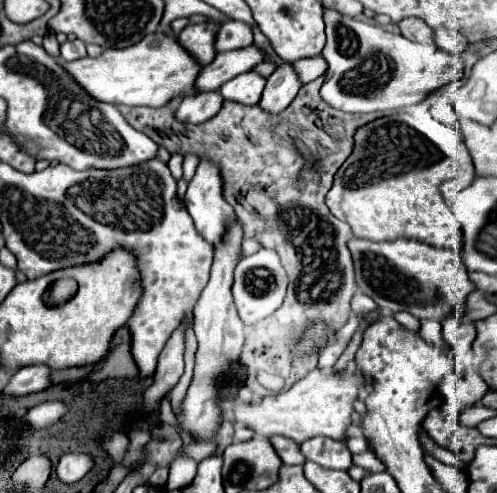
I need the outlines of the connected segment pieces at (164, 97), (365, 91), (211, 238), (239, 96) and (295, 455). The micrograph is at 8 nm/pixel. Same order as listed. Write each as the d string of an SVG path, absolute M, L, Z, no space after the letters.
M161 31L143 37L139 43L127 49L105 49L95 59L85 57L73 63L63 63L63 67L97 101L145 107L161 107L175 99L193 95L195 77L203 69L193 59L193 55L179 43L177 35L165 35Z
M325 9L323 19L327 33L323 57L329 69L321 87L321 97L333 109L345 113L375 113L415 105L439 87L463 77L463 61L437 45L409 41L403 35L393 35L377 25L339 15L339 11L331 9Z
M199 161L197 171L189 181L185 203L205 241L215 243L223 237L229 225L227 219L233 217L233 207L223 197L223 177L215 161Z
M253 71L253 73L243 73L243 75L233 77L231 81L223 83L219 91L225 100L236 101L244 105L257 105L261 99L263 87L265 87L265 79Z
M273 435L271 443L273 443L275 451L279 453L279 457L285 465L303 465L305 463L305 457L299 451L299 445L295 441L291 441L287 437L281 437L281 435Z

